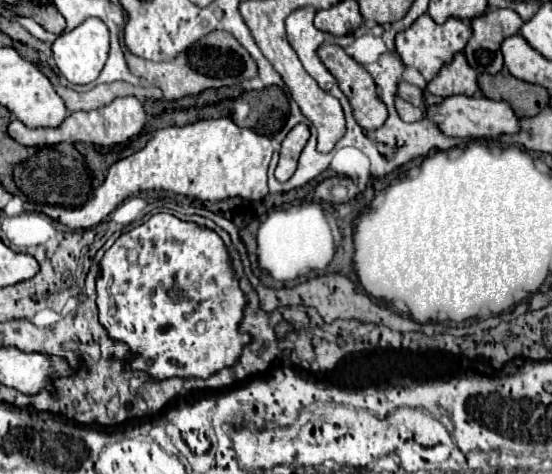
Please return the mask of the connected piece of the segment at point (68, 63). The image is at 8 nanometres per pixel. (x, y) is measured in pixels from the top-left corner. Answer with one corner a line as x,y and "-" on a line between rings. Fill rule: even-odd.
88,18
80,26
76,26
74,30
62,32
56,38
56,42
52,44
52,52
54,52
56,66
60,68
60,72
64,74
64,78
70,84
90,84
100,76
100,72
108,60
110,30
100,18

